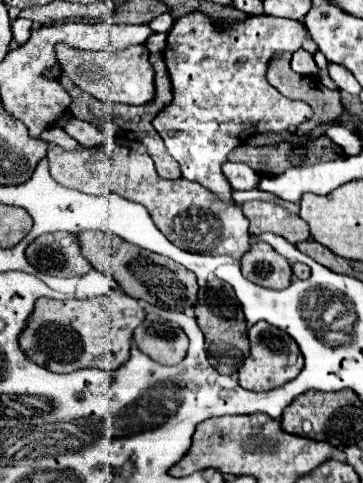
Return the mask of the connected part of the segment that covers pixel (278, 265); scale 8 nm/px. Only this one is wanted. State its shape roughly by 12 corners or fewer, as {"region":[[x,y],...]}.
{"region":[[252,241],[242,275],[256,285],[284,289],[292,267],[268,243]]}

